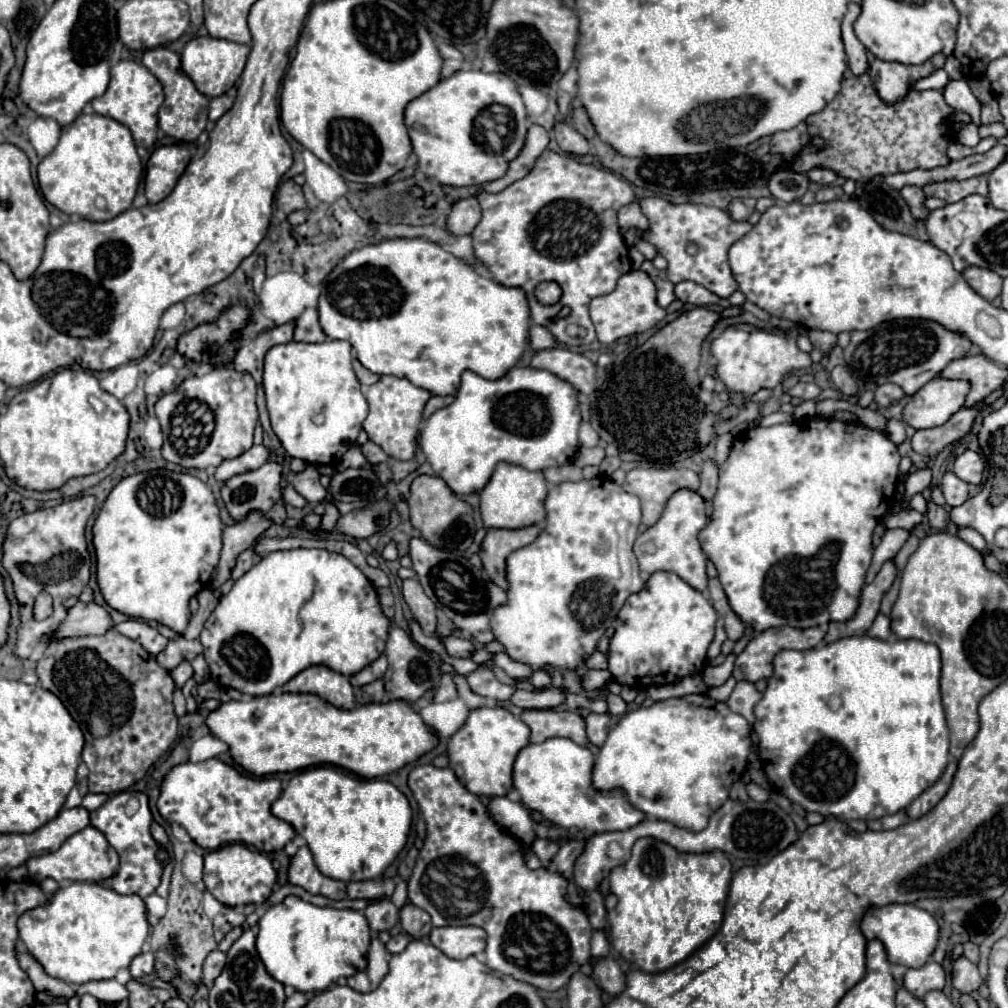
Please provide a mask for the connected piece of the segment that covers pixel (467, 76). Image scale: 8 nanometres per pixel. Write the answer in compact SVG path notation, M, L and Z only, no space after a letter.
M460 70L449 77L441 76L438 86L412 100L406 108L406 126L418 156L418 170L448 186L470 186L498 180L506 174L510 162L520 154L526 142L528 114L522 104L518 86L502 72L486 74L482 70Z

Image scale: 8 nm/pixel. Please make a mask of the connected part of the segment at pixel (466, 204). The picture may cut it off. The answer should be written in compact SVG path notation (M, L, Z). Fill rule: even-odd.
M472 196L472 198L462 198L458 200L448 218L446 218L446 230L452 234L452 236L464 236L464 234L470 234L476 224L480 222L480 204L478 200Z

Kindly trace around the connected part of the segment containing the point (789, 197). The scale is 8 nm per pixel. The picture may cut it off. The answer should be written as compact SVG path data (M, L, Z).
M778 170L768 182L768 190L772 192L772 196L782 202L792 202L800 198L808 190L808 186L810 186L808 176L796 174L792 170Z

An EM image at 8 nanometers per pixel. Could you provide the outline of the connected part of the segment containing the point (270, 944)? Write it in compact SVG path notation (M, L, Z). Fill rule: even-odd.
M286 896L282 904L270 906L266 910L266 914L260 918L258 926L260 926L260 932L256 936L256 950L258 950L260 960L264 962L266 970L284 986L292 986L300 992L318 992L318 990L322 992L338 978L354 976L356 972L360 972L368 966L366 952L370 946L370 928L368 928L366 916L358 910L320 908L320 906L300 900L298 896Z

